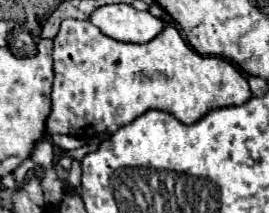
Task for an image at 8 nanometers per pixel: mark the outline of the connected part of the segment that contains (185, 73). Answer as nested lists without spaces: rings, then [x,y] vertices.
[[[64,20],[58,36],[54,38],[54,74],[48,134],[70,134],[80,140],[86,140],[92,134],[114,134],[118,128],[130,124],[150,108],[170,112],[184,124],[194,124],[208,112],[208,108],[240,106],[252,96],[246,78],[234,64],[216,56],[202,56],[194,52],[174,26],[166,26],[146,44],[126,44],[104,36],[88,20]]]

